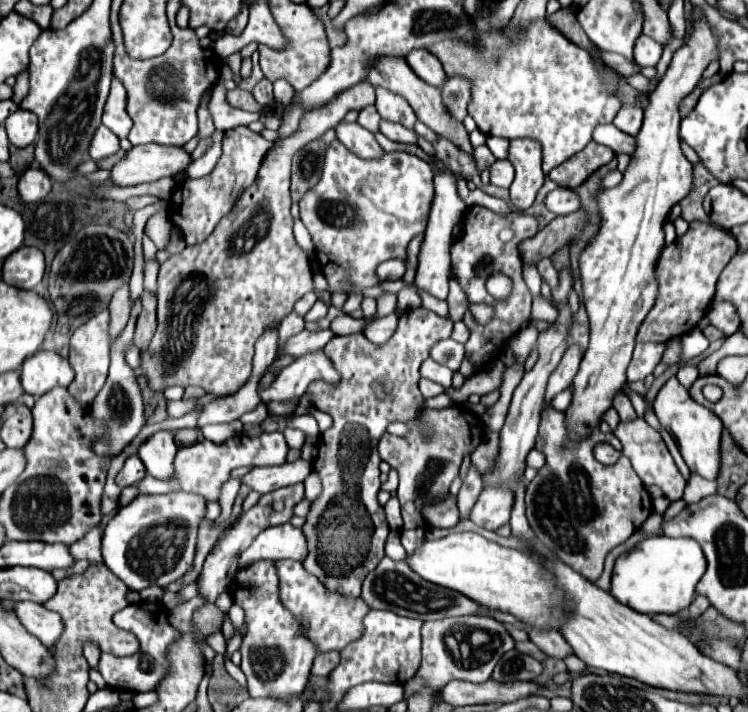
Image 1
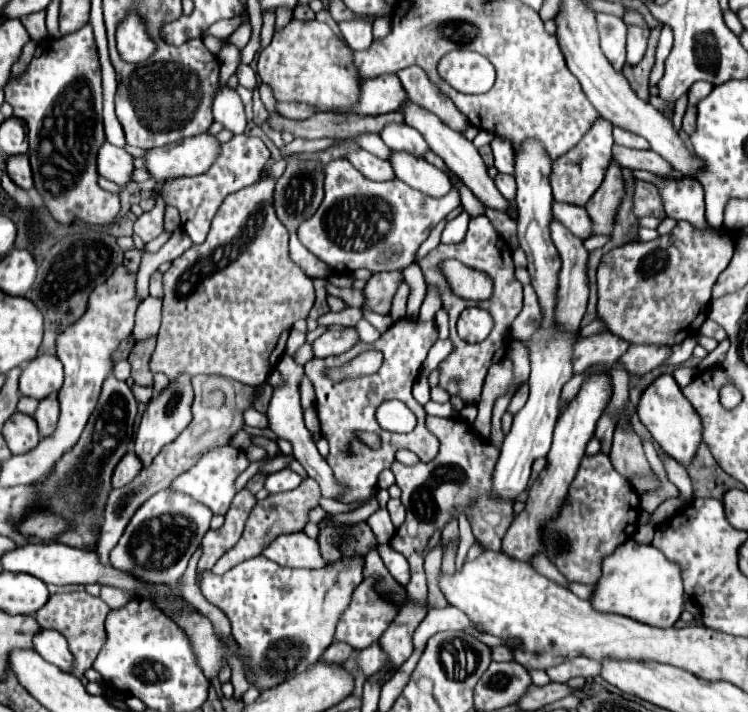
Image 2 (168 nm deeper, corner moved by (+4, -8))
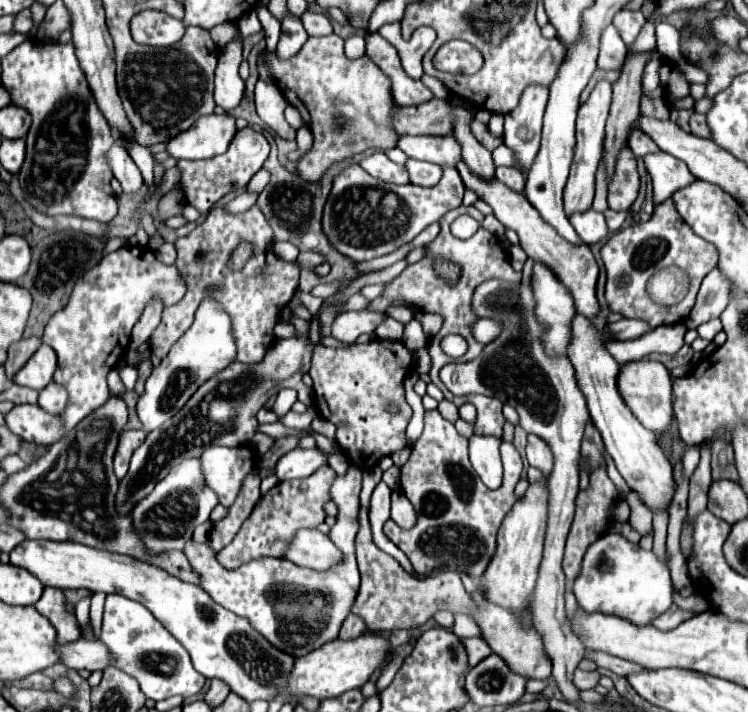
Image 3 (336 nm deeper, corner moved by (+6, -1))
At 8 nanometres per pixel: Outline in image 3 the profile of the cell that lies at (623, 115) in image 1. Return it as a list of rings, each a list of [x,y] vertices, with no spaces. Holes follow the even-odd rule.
[[[633,129],[631,135],[629,135],[629,149],[633,151],[635,157],[643,157],[647,153],[655,153],[659,151],[657,145],[653,143],[653,139],[649,139],[649,135],[645,135],[643,131],[639,129]]]

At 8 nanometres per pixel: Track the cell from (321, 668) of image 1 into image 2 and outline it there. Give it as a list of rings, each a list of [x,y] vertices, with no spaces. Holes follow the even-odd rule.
[[[333,642],[325,654],[323,654],[323,660],[325,662],[331,662],[331,664],[343,664],[353,652],[353,646],[349,646],[347,642]]]

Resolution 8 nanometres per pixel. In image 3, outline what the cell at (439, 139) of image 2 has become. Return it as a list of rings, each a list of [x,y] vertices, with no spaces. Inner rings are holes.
[[[461,159],[461,163],[457,165],[457,171],[465,183],[467,189],[475,191],[477,197],[481,201],[485,201],[491,209],[493,209],[493,215],[507,227],[507,229],[513,229],[517,235],[519,235],[519,241],[521,241],[521,247],[523,251],[533,257],[533,259],[539,259],[543,261],[545,265],[549,265],[553,269],[553,273],[557,273],[559,281],[573,293],[573,299],[575,299],[575,309],[577,313],[585,315],[585,317],[595,317],[597,311],[599,311],[599,303],[597,303],[597,297],[595,297],[595,285],[597,285],[597,275],[599,275],[599,265],[595,261],[595,257],[591,255],[589,247],[587,245],[581,245],[581,247],[571,247],[565,239],[561,239],[553,227],[549,227],[541,215],[531,207],[531,203],[525,199],[523,193],[515,193],[511,191],[509,187],[505,187],[499,179],[491,179],[489,183],[485,183],[485,179],[477,179],[467,163]]]

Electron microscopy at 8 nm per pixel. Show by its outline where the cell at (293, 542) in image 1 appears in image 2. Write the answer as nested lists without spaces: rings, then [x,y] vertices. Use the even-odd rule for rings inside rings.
[[[305,532],[283,534],[275,538],[265,550],[263,556],[287,568],[323,568],[327,560],[321,556],[317,540],[309,538]]]

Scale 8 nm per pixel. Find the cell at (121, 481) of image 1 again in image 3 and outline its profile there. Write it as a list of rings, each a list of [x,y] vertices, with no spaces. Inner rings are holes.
[[[125,431],[119,437],[119,447],[115,453],[115,475],[117,479],[123,479],[127,469],[129,469],[129,459],[133,455],[133,451],[145,441],[145,433],[143,431]]]

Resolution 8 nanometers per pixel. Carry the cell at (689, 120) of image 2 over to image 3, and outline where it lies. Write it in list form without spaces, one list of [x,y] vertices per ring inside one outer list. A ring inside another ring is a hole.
[[[693,113],[691,119],[689,119],[689,125],[691,125],[691,133],[693,135],[697,135],[697,137],[709,137],[709,127],[707,127],[705,115]]]

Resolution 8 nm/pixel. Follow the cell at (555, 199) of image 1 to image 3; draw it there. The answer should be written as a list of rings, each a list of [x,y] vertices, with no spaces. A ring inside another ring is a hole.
[[[587,209],[583,213],[573,213],[569,217],[571,225],[575,227],[577,235],[587,243],[597,243],[603,237],[607,237],[607,225],[605,225],[605,217],[603,213],[597,213],[595,209]]]

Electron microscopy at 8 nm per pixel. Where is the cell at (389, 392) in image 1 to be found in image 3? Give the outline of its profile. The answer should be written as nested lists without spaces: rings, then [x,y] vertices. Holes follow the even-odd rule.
[[[373,339],[365,345],[349,345],[349,347],[323,347],[315,345],[313,349],[313,359],[311,359],[311,369],[309,375],[313,379],[313,391],[315,391],[315,407],[319,415],[331,423],[337,425],[335,441],[337,445],[345,451],[349,461],[361,469],[371,469],[375,463],[379,463],[381,457],[387,457],[407,445],[407,423],[411,419],[411,407],[405,401],[405,391],[403,391],[403,381],[413,367],[413,357],[415,351],[409,351],[403,341],[391,341],[391,339]],[[395,403],[399,405],[399,415],[389,415],[385,411],[385,405]]]

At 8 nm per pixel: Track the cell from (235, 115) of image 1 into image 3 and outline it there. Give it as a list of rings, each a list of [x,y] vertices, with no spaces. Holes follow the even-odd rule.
[[[237,35],[227,47],[221,49],[219,65],[215,69],[215,103],[227,113],[241,103],[245,91],[245,83],[237,71],[241,63],[241,49],[241,37]]]

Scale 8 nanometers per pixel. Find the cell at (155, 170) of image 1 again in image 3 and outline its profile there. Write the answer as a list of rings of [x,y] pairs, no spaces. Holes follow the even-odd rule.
[[[205,115],[189,127],[189,131],[173,137],[167,141],[167,153],[173,159],[187,159],[187,161],[199,161],[199,159],[211,159],[215,155],[221,155],[233,135],[235,135],[235,119],[225,115]]]

